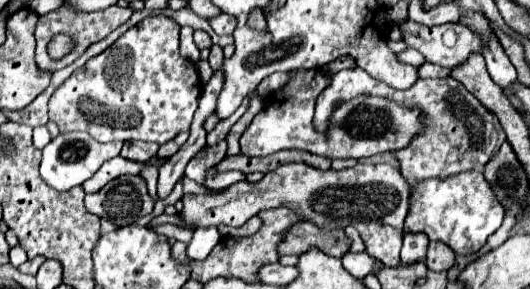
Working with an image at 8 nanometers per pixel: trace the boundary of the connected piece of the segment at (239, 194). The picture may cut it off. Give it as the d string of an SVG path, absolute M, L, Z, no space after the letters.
M281 164L277 170L267 172L263 180L251 184L251 182L237 182L229 188L225 188L219 194L183 194L183 212L179 216L183 222L193 222L197 226L243 226L251 216L255 216L259 210L265 208L277 208L277 206L287 206L299 214L301 220L309 220L317 226L323 228L345 228L345 226L355 226L365 240L367 252L383 260L387 268L395 268L399 264L399 250L403 242L403 220L407 216L409 208L409 186L401 174L399 168L389 166L389 164L355 164L353 168L347 170L315 170L307 164Z

